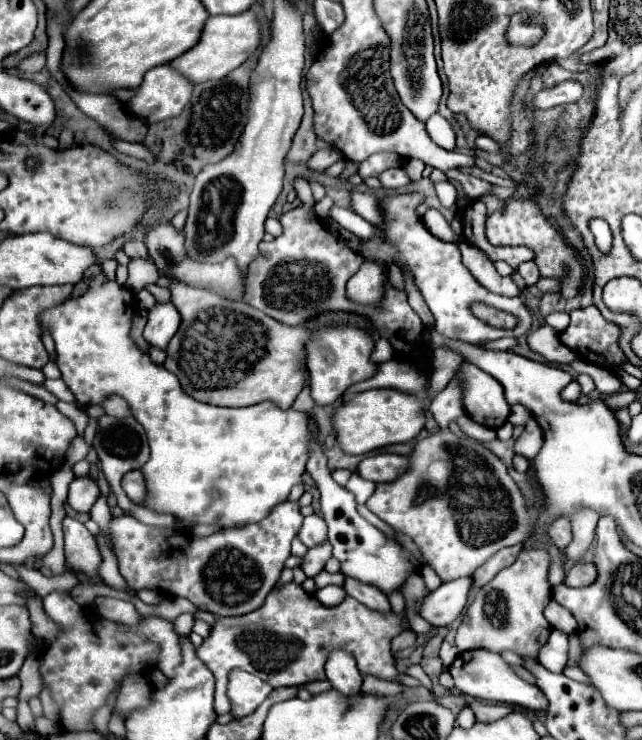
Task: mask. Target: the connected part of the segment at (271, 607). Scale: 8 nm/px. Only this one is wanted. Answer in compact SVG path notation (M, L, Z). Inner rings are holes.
M288 582L274 588L268 600L248 616L218 618L210 636L202 642L196 656L210 668L216 678L216 712L228 714L230 704L226 698L228 672L232 668L242 668L272 688L282 686L302 686L324 678L324 662L332 648L348 648L354 652L358 668L362 674L376 674L386 680L396 680L400 674L394 666L392 674L392 650L390 642L404 630L406 610L402 616L390 612L376 612L346 596L346 600L336 608L322 606L314 594L308 594L300 584ZM236 622L236 624L226 624ZM392 630L392 632L390 632Z

